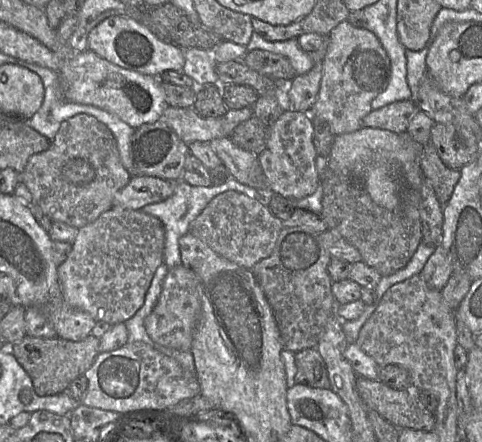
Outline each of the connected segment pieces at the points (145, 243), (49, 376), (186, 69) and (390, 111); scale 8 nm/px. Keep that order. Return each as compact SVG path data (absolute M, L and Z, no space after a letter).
M113 206L94 222L78 229L67 259L58 266L63 298L72 308L88 313L96 322L124 323L142 307L156 269L163 264L165 228L162 222L141 210Z
M90 334L82 341L73 342L59 337L40 338L25 336L12 345L12 354L25 369L33 382L36 394L40 397L57 395L68 390L78 376L93 365L99 354L100 339Z
M195 47L181 49L185 58L182 72L189 76L196 86L218 83L218 76L215 71L217 61L213 51Z
M412 100L393 102L378 110L372 110L363 118L362 126L395 133L406 132L418 110L420 109Z

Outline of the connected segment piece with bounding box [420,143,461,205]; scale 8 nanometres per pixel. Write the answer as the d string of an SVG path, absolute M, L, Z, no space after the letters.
M431 143L424 145L420 165L424 177L432 184L439 202L445 205L461 177L460 170L446 166Z

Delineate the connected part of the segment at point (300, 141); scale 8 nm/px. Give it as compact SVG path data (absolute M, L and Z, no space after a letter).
M285 109L269 127L266 148L258 154L267 190L287 199L302 199L313 194L319 185L316 157L312 117L308 112Z

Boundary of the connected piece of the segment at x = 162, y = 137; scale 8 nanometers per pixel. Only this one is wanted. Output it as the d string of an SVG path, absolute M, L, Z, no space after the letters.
M164 121L144 124L135 129L132 138L132 171L130 176L150 176L167 180L181 180L184 163L190 153L189 145L183 142Z

